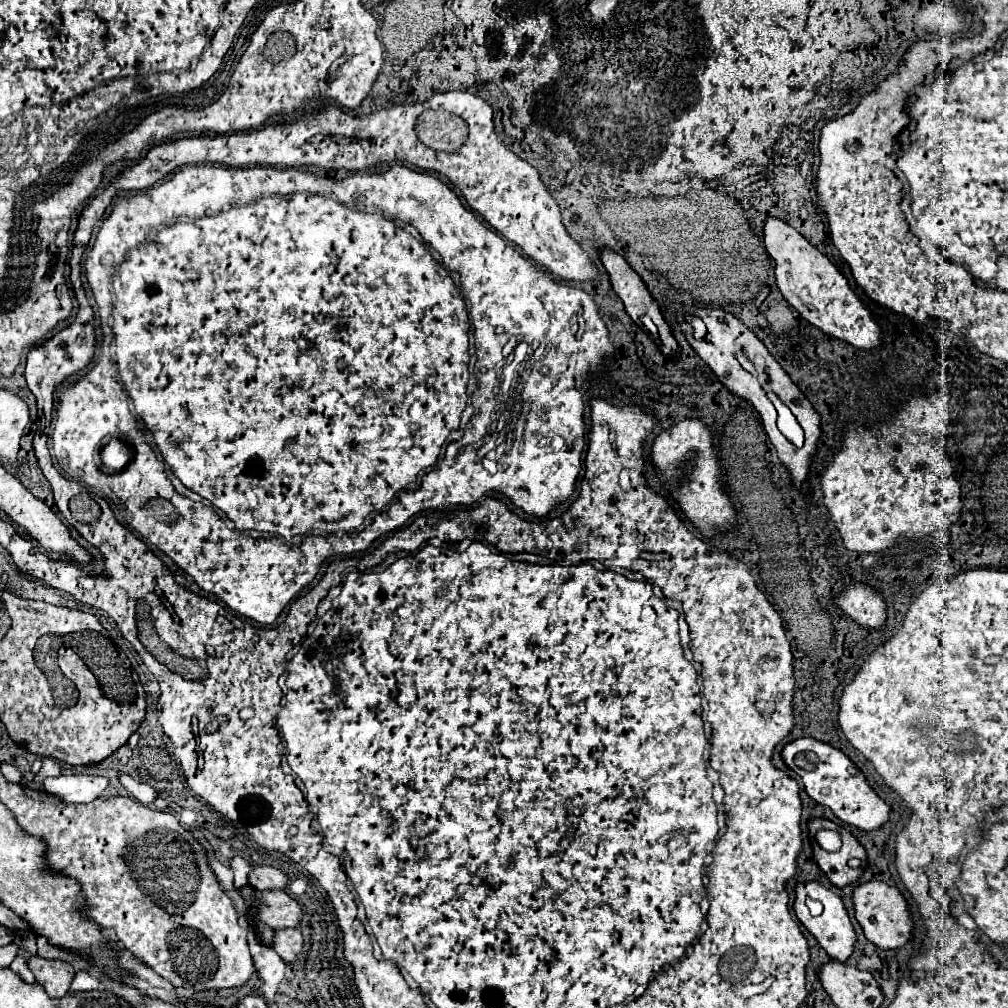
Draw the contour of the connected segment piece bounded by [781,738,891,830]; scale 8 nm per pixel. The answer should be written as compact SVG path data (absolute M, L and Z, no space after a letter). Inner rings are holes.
M797 738L789 744L783 746L781 750L781 758L785 762L787 768L791 768L803 782L805 786L805 792L817 802L817 804L823 804L827 808L831 808L831 812L845 824L851 824L859 830L875 830L879 826L883 826L887 820L889 820L889 804L885 804L873 790L871 786L867 784L865 776L859 772L859 768L837 748L825 744L825 742L819 742L815 738ZM807 752L813 752L815 758L817 758L817 764L813 770L805 770L797 764L797 758L807 754Z

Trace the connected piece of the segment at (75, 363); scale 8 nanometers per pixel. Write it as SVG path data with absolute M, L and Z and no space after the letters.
M71 276L71 284L79 302L79 310L75 314L75 320L59 330L51 340L47 340L41 346L35 346L29 350L27 354L27 366L25 366L25 380L29 390L35 394L37 398L37 414L41 420L51 420L51 408L53 408L53 394L55 388L71 374L69 370L81 370L89 364L89 360L93 358L95 352L95 332L93 332L93 308L89 306L85 292L81 290L81 278L79 276Z

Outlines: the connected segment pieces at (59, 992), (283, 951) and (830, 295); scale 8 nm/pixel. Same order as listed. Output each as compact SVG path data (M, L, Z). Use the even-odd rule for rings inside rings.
M39 956L29 958L29 970L51 998L63 998L75 976L71 964L63 960L43 960Z
M285 928L285 930L275 930L275 940L273 940L273 950L287 962L295 962L299 952L303 948L303 936L297 928Z
M767 218L763 222L763 242L769 256L775 260L777 288L809 324L821 328L825 334L843 338L861 350L879 346L879 326L873 322L869 310L861 304L857 294L849 288L845 276L829 262L829 258L811 246L795 228L777 218Z

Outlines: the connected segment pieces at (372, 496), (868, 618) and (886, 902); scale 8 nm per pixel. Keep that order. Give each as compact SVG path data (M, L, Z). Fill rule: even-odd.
M395 164L395 166L391 166L391 168L389 168L389 170L387 170L387 172L381 172L381 174L367 174L367 172L361 172L361 174L351 174L351 176L347 176L347 178L345 178L345 180L339 180L339 182L337 182L337 180L331 180L331 178L327 178L327 176L321 176L321 174L315 174L315 173L311 173L311 172L309 172L309 171L306 171L306 170L303 170L303 169L300 169L300 170L299 170L299 169L295 169L295 168L287 168L287 170L283 170L283 168L273 168L273 167L271 167L271 166L253 166L253 168L227 168L227 166L183 166L183 168L181 168L181 170L179 170L179 172L177 172L177 174L175 174L175 176L173 176L173 178L171 178L171 180L167 180L167 182L161 182L161 184L157 184L157 186L153 186L153 188L147 188L147 190L143 190L143 192L139 192L139 194L135 194L135 196L131 196L131 198L123 198L123 200L117 200L117 204L115 204L115 206L113 206L113 210L111 210L111 214L109 214L109 216L107 216L107 218L105 218L105 220L103 220L103 226L101 226L101 230L99 230L99 232L97 232L97 238L95 238L95 244L93 244L93 248L91 248L91 252L89 252L89 254L87 254L87 258L85 258L85 278L87 278L87 284L89 284L89 288L91 288L91 292L93 292L93 296L95 296L95 300L97 300L97 306L98 306L98 313L99 313L99 316L100 316L100 319L101 319L101 328L102 328L102 330L103 330L103 335L104 335L104 337L106 337L106 336L109 336L109 335L108 335L108 334L107 334L107 333L106 333L106 332L105 332L105 331L107 331L107 327L108 327L108 326L110 326L110 325L111 325L111 330L113 330L113 336L115 336L115 362L117 362L117 368L115 368L115 362L113 362L113 360L111 360L111 358L107 358L107 356L101 356L101 358L99 358L99 362L97 362L97 366L93 366L93 368L91 368L91 370L89 370L89 372L87 372L87 374L85 374L85 376L83 376L83 378L79 378L79 380L77 380L77 382L73 382L73 384L69 384L69 386L59 386L59 388L57 388L57 404L59 404L59 406L57 406L57 418L55 418L55 424L53 424L53 436L51 436L51 438L53 438L53 454L55 454L55 460L57 460L57 464L59 464L59 466L61 466L61 468L63 468L63 472L65 472L65 474L67 474L67 476L69 476L69 478L73 478L73 480L77 480L77 482L83 482L83 484L87 484L87 488L89 488L89 490L91 490L91 491L92 491L92 490L95 490L95 492L97 492L97 493L101 493L101 494L103 494L103 495L100 495L100 496L101 496L101 497L104 497L104 498L106 498L106 499L107 499L107 500L109 500L109 502L111 502L111 504L113 504L113 507L115 507L115 510L117 510L117 514L119 514L119 518L121 518L121 520L123 520L123 522L125 522L125 524L127 524L127 526L131 526L131 528L133 528L133 530L137 530L137 532L139 532L139 534L141 534L141 536L143 536L143 538L145 538L145 540L147 540L147 542L151 542L151 544L153 544L153 546L157 546L157 548L159 548L159 550L161 550L161 552L165 552L165 554L167 554L167 556L169 556L169 558L171 558L171 560L173 560L173 562L175 562L175 564L177 564L177 566L179 566L179 568L183 568L183 570L185 570L185 572L187 572L187 574L189 574L189 576L193 576L193 580L195 580L195 582L197 582L197 586L199 586L199 588L201 588L201 590L205 590L205 592L209 592L209 594L213 594L213 596L217 596L217 598L221 598L221 600L223 600L223 602L225 602L225 604L227 604L227 606L229 606L229 608L233 608L233 610L235 610L235 612L239 612L239 614L243 614L243 616L247 616L247 618L251 618L251 620L255 620L255 622L259 622L259 624L267 624L267 626L269 626L269 624L273 624L273 622L275 622L275 620L277 620L277 618L279 618L279 614L281 614L281 612L283 612L283 608L285 608L285 606L287 606L287 604L289 604L289 602L291 602L291 600L293 600L293 598L297 598L297 596L299 596L299 594L301 594L301 590L303 590L303 588L307 588L307 586L309 586L309 584L311 584L311 582L313 582L313 580L315 580L315 576L317 576L317 574L319 574L319 566L321 566L321 564L323 564L323 562L325 562L325 560L327 560L327 558L331 558L331 556L349 556L349 554L355 554L355 552L363 552L363 550L367 550L367 548L369 548L369 546L371 546L371 544L373 544L373 542L375 542L375 540L377 540L377 538L381 538L381 536L383 536L383 534L387 534L387 532L391 532L391 530L397 530L397 528L401 528L401 526L403 526L403 524L407 524L407 520L409 520L409 518L411 518L411 516L413 516L413 514L415 514L415 508L417 508L417 512L419 512L419 510L427 510L427 508L439 508L439 506L449 506L449 504L455 504L455 506L457 506L457 504L459 504L459 506L471 506L471 504L475 504L475 502L477 502L477 500L479 500L479 498L481 498L481 496L483 496L483 494L487 494L487 492L491 492L491 490L497 490L497 492L501 492L501 494L505 494L505 496L507 496L507 498L509 498L509 500L511 500L511 502L513 502L513 504L515 504L515 506L517 506L517 508L521 508L521 510L523 510L523 512L527 512L527 514L531 514L531 516L537 516L537 518L545 518L545 516L547 516L547 514L549 514L549 512L551 512L551 510L553 510L553 508L555 508L555 506L559 506L559 504L563 504L563 502L567 502L567 500L569 500L569 498L571 498L571 496L573 496L573 492L575 492L575 482L577 482L577 476L579 476L579 472L581 472L581 452L583 452L583 432L585 432L585 420L583 420L583 406L585 406L585 392L587 392L587 390L589 390L589 380L591 380L591 378L593 378L593 376L595 376L595 374L599 374L599 376L605 376L605 374L607 374L607 372L609 372L609 364L611 364L611 358L613 358L613 354L615 354L615 348L613 348L613 344L611 344L611 340L609 340L609 332L607 332L607 326L605 326L605 322L603 322L603 320L601 320L601 316L599 316L599 308L597 308L597 304L595 304L595 302L593 302L593 298L591 298L591 296L589 296L589 294L587 294L587 292L585 292L585 290L581 290L581 288L577 288L577 286L569 286L569 284L561 284L561 282L557 282L557 280L553 280L553 278L551 278L551 274L549 274L549 272L547 272L547 270L541 270L541 268L539 268L539 266L537 266L537 264L535 264L535 262L533 262L533 260L529 260L529 258L525 258L525 256L521 256L521 254L519 254L519 252L517 252L517 248L513 248L513 246L511 246L511 244L507 244L507 242L505 242L505 238L503 238L503 236L499 236L499 234L497 234L497 232L495 232L495 230L491 230L491 228L489 228L489 226L487 226L487 224L483 224L483 222L481 222L481 220L479 220L479 218L477 218L477 216L475 216L475 214L473 214L473 212L471 212L471 210L467 210L467 208L465 208L465 206L463 206L463 204L461 204L461 200L459 200L459 196L457 196L457 194L455 194L455 192L453 192L453 190L451 190L451 188L449 188L449 186L447 186L447 184L443 184L443 182L441 182L441 180L437 180L437 178L435 178L435 176L431 176L431 174L425 174L425 172L415 172L415 170L409 170L409 168L407 168L407 166L401 166L401 164ZM419 234L421 234L421 238L423 238L423 240L425 240L425 242L427 242L427 244L429 244L429 246L433 246L433 248L435 248L435 250L437 250L437 252L439 252L439 254L441 254L441 258L443 258L443 264L445 264L445 266L447 266L447 268L449 268L449 270L455 270L455 272L459 272L459 274L461 274L461 290L463 290L463 296L465 296L465 300L467 300L467 304L469 304L469 306L471 306L471 310L469 310L469 312L467 312L467 308L465 308L465 300L463 300L463 296L461 296L461 290L459 290L459 288L457 288L457 286L455 286L455 282L453 282L453 280L451 280L451 276L449 276L449 272L447 272L447 270L445 270L445 268L443 268L443 264L439 264L439 262L437 262L437 260L435 260L435 258L433 258L433 256L431 256L431 252L429 252L429 250L427 250L427 246L425 246L425 244L423 244L423 242L421 242L421 238L420 238L420 235L419 235ZM471 324L473 324L473 332L475 332L475 336L477 336L477 344L485 344L485 346L483 346L483 348L481 348L481 346L479 346L479 348L477 348L477 350L479 350L479 354L491 354L491 340L502 340L502 345L493 345L493 348L499 348L499 347L500 347L500 348L502 348L502 347L503 347L503 345L504 345L504 344L505 344L505 343L506 343L506 342L507 342L507 341L508 341L508 340L509 340L509 338L511 338L511 336L513 336L513 334L515 334L515 336L521 336L521 338L525 338L525 342L527 342L527 344L533 344L533 342L535 342L535 346L529 346L529 348L531 348L531 350L528 350L528 354L529 354L529 358L531 358L531 360L533 360L533 362L535 362L535 374L527 374L527 382L525 382L525 386L523 386L523 394L521 394L521 406L505 406L505 420L501 420L501 422L503 422L503 426L501 426L501 430L507 430L507 452L503 452L503 454L501 454L501 460L495 460L495 462L497 462L497 468L499 468L499 472L497 472L497 474L495 474L495 476L491 476L491 474L489 474L489 472L485 472L485 468L483 468L483 464L481 464L481 462L477 462L477 452L479 452L479 444L475 444L475 418L473 418L473 422L471 422L471 424L469 424L469 426L467 426L467 428L465 428L465 426L466 426L466 424L467 424L467 423L468 423L468 421L469 421L469 420L470 420L470 419L471 419L471 417L472 417L472 416L473 416L473 415L474 415L474 414L475 414L475 408L474 408L474 406L473 406L473 404L472 404L472 402L471 402L471 400L470 400L470 399L469 399L469 396L467 396L467 382L469 382L469 383L470 383L470 382L472 382L472 384L475 384L475 388L476 388L476 386L477 386L477 379L476 379L476 377L475 377L475 376L474 376L474 372L473 372L473 370L474 370L474 366L475 366L475 363L476 363L476 360L477 360L477 357L476 357L476 348L475 348L475 342L474 342L474 339L473 339L473 333L472 333L472 334L471 334L471 335L470 335L470 339L469 339L469 331L470 331L470 328L471 328ZM105 436L117 436L117 438L119 438L119 440L121 440L121 442L125 442L125 444L127 444L127 446L129 446L129 450L131 450L131 458L129 458L129 462L127 462L127 464L125 464L125 466L123 466L123 468L121 468L121 470L119 470L119 472L113 472L113 474L107 474L107 472L103 472L103 470L101 470L101 468L99 468L99 466L97 466L97 464L95 464L95 454L97 454L97 452L99 452L99 450L101 450L101 448L103 448L103 442L105 442ZM553 436L559 436L559 446L555 446L555 448L553 448L553 446L551 446L551 440L553 440ZM146 437L149 437L149 438L152 438L152 445L149 445L149 444L147 444L147 442L146 442ZM207 500L209 500L209 502L211 502L211 504L213 504L213 506L215 506L215 508L217 508L217 510L221 510L221 512L225 512L225 516L227 516L227 518L229 518L229 520L228 520L228 519L227 519L227 522L225 522L225 520L221 520L221 518L219 518L219 516L217 516L217 514L215 514L215 512L213 512L213 508L211 508L211 506L209 506L209 504L207 504ZM387 504L391 504L391 508L389 508L389 510L387 510L387 512L381 512L381 510L383 510L383 508L385 508L385 506L387 506ZM373 512L381 512L381 514L379 514L379 516L375 516L375 520L373 520L373 524L371 524L371 526L369 526L369 528L367 528L367 530L365 530L365 532L357 532L357 530L359 530L359 528L361 528L361 526L363 526L363 522L365 522L365 520L367 520L367 516L369 516L369 514L373 514ZM239 530L251 530L251 536L252 536L252 537L253 537L253 538L243 538L243 532L239 532ZM315 532L323 532L323 534L335 534L335 532L357 532L357 534L345 534L345 536L305 536L305 538L303 538L303 542L301 542L301 544L285 544L285 540L287 540L287 542L291 542L291 540L293 540L293 538L295 538L295 536L303 536L303 534L315 534Z
M847 584L845 592L837 596L837 606L855 622L867 628L881 628L885 624L883 598L865 584Z
M869 880L859 884L853 890L853 908L855 920L861 924L863 934L869 942L883 950L895 950L909 942L911 938L911 916L907 910L907 902L895 886L889 886L881 880Z

